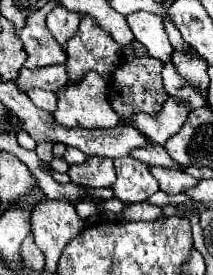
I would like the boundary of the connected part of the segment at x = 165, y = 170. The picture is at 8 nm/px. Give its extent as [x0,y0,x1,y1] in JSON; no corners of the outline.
[149,167,197,193]

